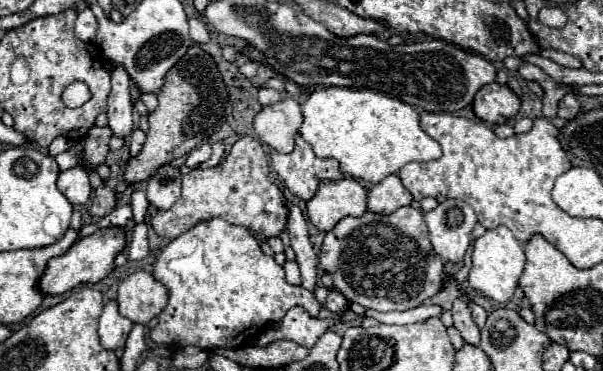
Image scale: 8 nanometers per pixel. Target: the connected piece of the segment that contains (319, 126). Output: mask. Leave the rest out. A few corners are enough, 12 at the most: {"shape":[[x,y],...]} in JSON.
{"shape":[[315,90],[299,136],[377,184],[441,156],[399,98]]}

